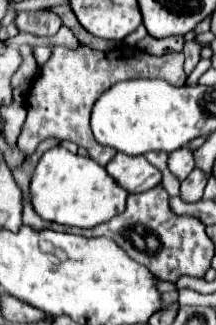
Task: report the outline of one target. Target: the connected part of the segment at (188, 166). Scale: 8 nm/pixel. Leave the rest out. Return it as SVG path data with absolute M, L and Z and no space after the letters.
M187 146L183 150L175 150L175 152L169 154L169 162L167 164L169 164L169 170L179 180L185 180L191 174L191 170L195 168L195 164L193 164L193 152Z

